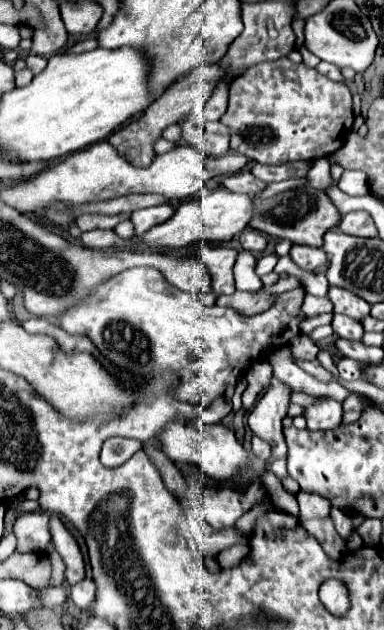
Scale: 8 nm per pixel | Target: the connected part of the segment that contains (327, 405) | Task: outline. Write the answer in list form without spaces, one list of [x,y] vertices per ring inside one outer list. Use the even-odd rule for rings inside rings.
[[[324,397],[318,403],[308,405],[304,411],[304,417],[306,417],[308,429],[328,431],[342,423],[342,403],[332,397]]]

